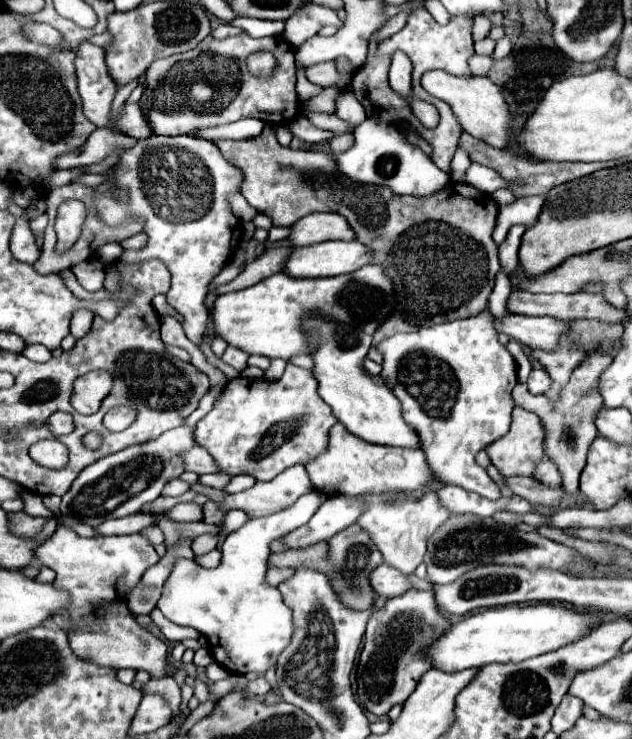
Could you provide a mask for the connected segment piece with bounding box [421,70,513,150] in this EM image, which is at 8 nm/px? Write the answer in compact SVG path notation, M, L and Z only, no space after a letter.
M431 70L423 74L421 86L435 98L441 98L445 102L451 104L451 108L455 110L455 116L459 118L461 126L465 132L469 132L471 136L487 142L493 148L507 148L509 140L511 140L511 122L513 122L513 114L509 112L509 104L505 102L501 88L497 84L493 84L489 78L485 76L471 76L471 78L457 78L453 74L447 74L443 70Z

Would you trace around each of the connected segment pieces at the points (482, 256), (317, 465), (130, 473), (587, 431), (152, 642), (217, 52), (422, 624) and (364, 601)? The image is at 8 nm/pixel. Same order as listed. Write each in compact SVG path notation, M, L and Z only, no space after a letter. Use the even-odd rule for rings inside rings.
M267 124L257 138L217 140L215 144L219 146L219 150L229 162L235 162L235 166L243 170L245 180L241 186L241 194L261 214L271 216L275 226L291 226L303 218L303 214L289 214L289 212L305 212L305 214L337 212L347 218L347 222L357 234L357 240L375 250L373 264L383 266L389 278L395 282L399 306L395 314L373 336L373 346L369 350L369 358L373 362L377 364L383 362L383 356L377 350L377 344L397 332L415 332L415 330L421 330L433 324L443 324L455 318L469 318L487 308L487 300L495 284L495 274L501 268L497 260L497 244L491 238L495 222L497 222L499 206L489 194L463 182L451 182L443 190L423 198L391 194L387 186L359 184L339 174L333 154L283 148L277 142L275 128L271 124Z
M335 424L329 430L329 444L327 448L307 462L307 472L311 484L317 492L329 494L345 494L357 496L363 492L387 492L387 490L441 490L443 482L435 478L431 472L423 450L407 450L407 448L393 448L393 446L377 446L369 444L351 432L343 424Z
M179 426L163 432L159 438L151 442L143 442L137 446L129 446L121 452L109 454L93 464L89 464L73 482L71 490L61 500L61 514L67 514L83 524L97 526L109 518L123 518L141 510L143 504L153 502L163 486L179 478L183 468L183 452L197 446L195 428Z
M591 354L587 356L581 366L577 366L571 374L571 380L567 386L563 386L559 402L553 404L551 410L543 412L541 422L547 428L547 438L545 438L545 454L551 458L551 462L557 466L563 478L563 490L569 494L579 492L579 476L581 470L585 468L585 458L589 452L591 442L597 436L597 426L595 426L595 416L601 408L603 398L598 391L599 374L611 364L611 356L605 354Z
M111 606L107 614L103 614L103 622L95 626L95 630L75 630L69 640L73 652L85 660L93 662L97 666L107 668L133 668L133 670L147 670L151 678L165 678L167 676L167 644L147 628L139 626L127 606Z
M241 32L227 40L207 36L189 52L155 60L145 74L147 90L141 98L141 108L153 132L181 136L197 128L211 128L241 118L259 118L273 124L291 122L301 106L295 92L295 58L287 48L291 46L281 36L251 38L247 32ZM257 48L271 50L279 60L277 70L269 78L255 78L247 72L245 58L257 52Z
M409 590L403 596L395 596L391 600L385 602L383 608L375 610L367 622L367 634L365 634L365 644L361 650L361 660L357 666L357 696L361 706L365 706L369 712L377 714L377 716L385 716L395 704L403 704L409 694L415 690L419 678L423 676L423 672L427 672L431 668L431 660L425 654L425 650L437 642L437 638L441 638L441 634L445 634L451 628L451 622L439 612L435 596L431 592L425 590Z
M355 524L341 530L339 534L335 534L329 540L327 558L329 558L329 564L335 568L335 580L333 580L333 576L329 580L331 580L333 590L339 594L341 602L345 606L349 606L351 610L369 610L369 608L373 608L373 600L375 600L377 594L369 584L369 574L377 566L383 564L383 558L381 558L377 546L371 542L371 538L367 538L367 532L359 530L359 526L355 526Z

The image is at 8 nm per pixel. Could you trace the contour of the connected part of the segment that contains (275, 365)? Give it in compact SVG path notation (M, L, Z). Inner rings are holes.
M272 359L271 366L265 371L264 378L268 380L279 379L287 366L287 362L283 359Z

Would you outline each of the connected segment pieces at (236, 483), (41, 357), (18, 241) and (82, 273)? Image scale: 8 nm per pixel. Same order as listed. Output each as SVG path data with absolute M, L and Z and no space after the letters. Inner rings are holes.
M233 476L233 480L225 486L225 492L243 492L255 484L253 476Z
M41 344L27 345L22 353L28 359L39 363L47 362L52 357L52 352Z
M17 216L15 228L11 234L11 254L15 260L33 264L39 258L39 248L35 244L35 236L29 230L29 220L25 216Z
M87 260L79 266L73 266L71 272L77 276L79 284L85 290L101 290L105 278L105 266L99 260Z

